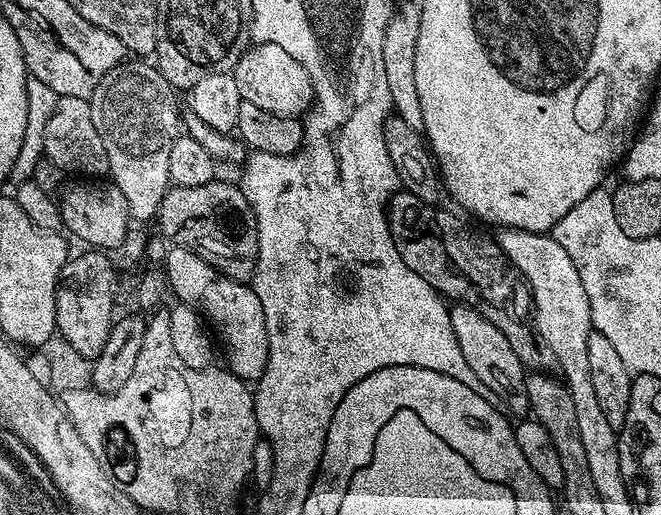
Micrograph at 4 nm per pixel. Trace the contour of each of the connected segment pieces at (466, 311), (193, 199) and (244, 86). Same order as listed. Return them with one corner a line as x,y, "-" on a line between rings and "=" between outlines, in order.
453,303
449,307
448,313
454,334
458,338
458,346
462,350
462,358
466,358
470,362
470,366
474,370
474,374
480,379
481,385
513,417
515,417
514,415
516,418
527,417
530,412
526,392
529,373
518,358
518,354
514,354
514,346
510,346
506,334
502,334
502,330
498,330
498,326
494,326
494,322
482,318
482,314
478,314
478,310
474,310
469,304
=
213,178
202,186
169,187
165,192
158,213
159,231
168,236
173,245
180,248
189,248
198,258
210,262
222,274
231,280
251,281
253,272
256,271
258,258
258,222
250,202
246,202
244,192
235,183
227,184
221,178
=
253,43
247,52
243,52
237,62
234,75
238,82
238,94
241,100
254,102
262,110
270,110
270,114
300,118
307,113
314,103
314,93
310,74
282,46

